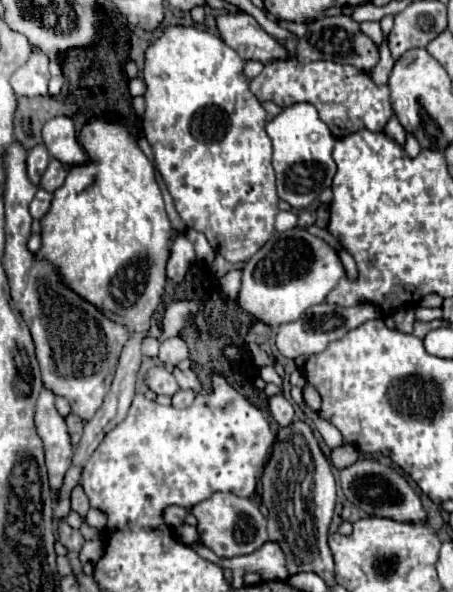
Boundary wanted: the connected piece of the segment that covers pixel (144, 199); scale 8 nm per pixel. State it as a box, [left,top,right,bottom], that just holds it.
[38,116,172,518]

